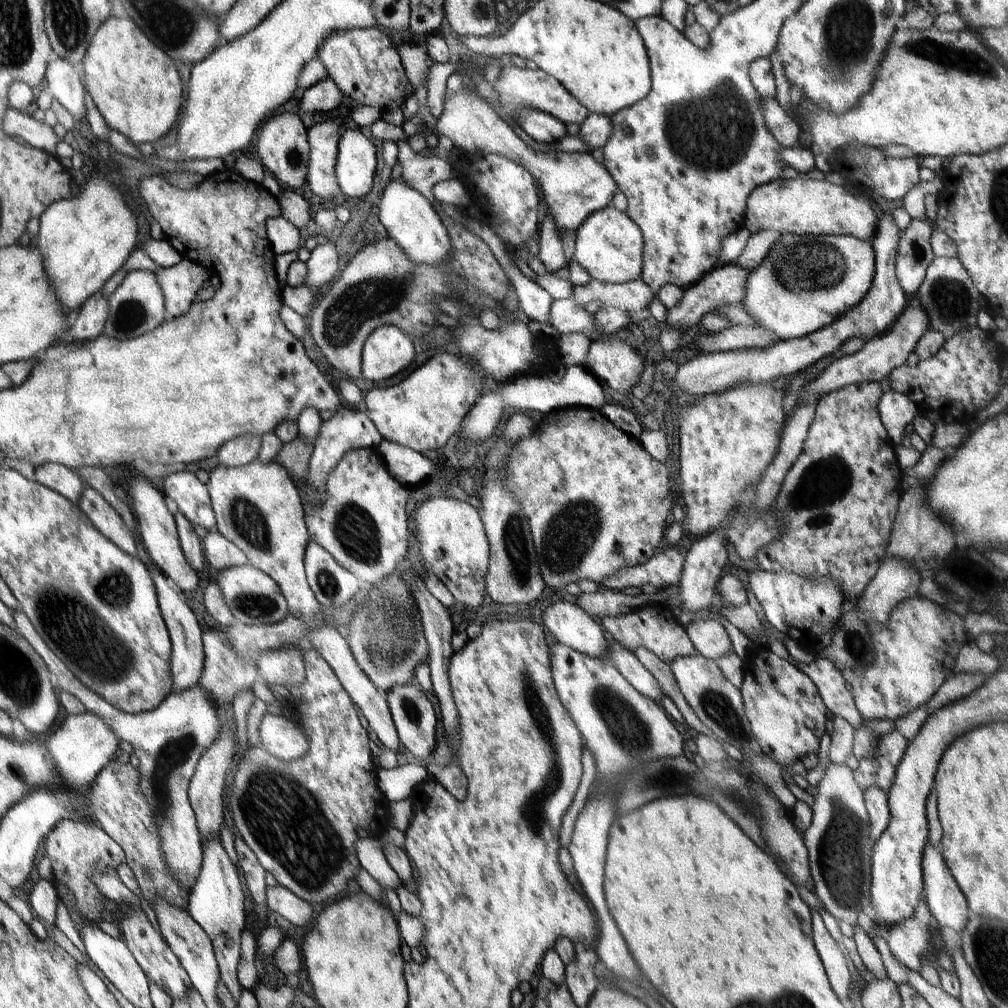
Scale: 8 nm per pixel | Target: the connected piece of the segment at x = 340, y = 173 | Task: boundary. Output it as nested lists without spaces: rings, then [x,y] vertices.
[[[359,128],[342,131],[336,178],[344,198],[360,199],[372,190],[378,149]]]

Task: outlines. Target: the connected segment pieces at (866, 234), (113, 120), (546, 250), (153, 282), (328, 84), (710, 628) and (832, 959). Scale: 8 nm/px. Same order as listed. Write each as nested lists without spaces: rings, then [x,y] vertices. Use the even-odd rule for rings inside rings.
[[[810,178],[778,179],[756,186],[748,200],[746,200],[745,217],[748,225],[756,226],[758,231],[769,230],[774,232],[790,233],[795,235],[820,236],[820,235],[850,235],[864,242],[871,242],[876,234],[878,218],[877,207],[868,197],[860,194],[850,194],[843,184],[837,185],[825,180],[812,180]]]
[[[110,17],[98,26],[82,66],[85,87],[106,124],[134,144],[160,141],[179,124],[186,89],[176,69],[178,63],[154,46],[128,17]]]
[[[547,214],[544,222],[542,222],[542,226],[540,226],[540,248],[537,256],[540,258],[542,264],[544,264],[548,274],[554,274],[560,268],[567,266],[560,238],[561,233],[559,230],[556,230],[556,224],[554,224],[552,216]]]
[[[139,269],[127,272],[120,286],[109,296],[108,320],[104,324],[103,332],[110,338],[130,340],[142,336],[160,326],[167,317],[162,288],[158,286],[156,274],[150,270]]]
[[[327,76],[314,86],[307,88],[300,100],[298,114],[310,114],[318,117],[319,114],[332,112],[343,103],[345,94],[340,92],[340,88],[334,84],[334,80]]]
[[[698,619],[684,627],[697,652],[710,660],[718,660],[733,651],[730,637],[717,619]]]
[[[810,907],[810,914],[813,928],[813,943],[824,965],[828,984],[830,984],[832,992],[838,996],[838,1000],[847,1004],[849,1000],[849,985],[851,984],[848,962],[838,947],[838,943],[828,933],[820,912]]]

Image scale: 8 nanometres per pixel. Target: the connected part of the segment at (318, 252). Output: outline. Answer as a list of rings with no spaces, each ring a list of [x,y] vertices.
[[[328,241],[323,245],[316,245],[311,250],[310,258],[306,263],[306,286],[308,288],[320,288],[328,286],[330,280],[338,276],[338,252],[335,244]]]

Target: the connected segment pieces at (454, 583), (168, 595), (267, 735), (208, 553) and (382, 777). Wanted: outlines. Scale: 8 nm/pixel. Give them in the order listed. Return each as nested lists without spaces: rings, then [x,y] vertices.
[[[452,497],[419,499],[408,528],[420,542],[422,560],[448,592],[469,610],[484,602],[490,546],[478,509]]]
[[[139,551],[138,558],[142,561],[142,564],[146,566],[154,581],[160,612],[162,613],[162,618],[164,618],[170,637],[172,647],[172,654],[170,654],[170,674],[172,674],[171,692],[179,693],[182,692],[182,690],[194,688],[198,680],[200,680],[200,674],[202,674],[202,668],[204,668],[203,632],[200,629],[200,624],[198,624],[198,620],[194,612],[190,609],[190,606],[186,604],[182,593],[174,586],[173,580],[156,566],[156,563],[150,558],[148,551]]]
[[[264,713],[260,726],[261,748],[272,756],[290,762],[308,754],[308,740],[298,723],[282,715]]]
[[[217,530],[208,531],[202,541],[208,566],[212,566],[218,572],[235,566],[250,565],[246,554]]]
[[[414,763],[398,765],[394,770],[378,769],[376,776],[382,794],[390,803],[411,798],[416,786],[428,779],[427,767]]]

